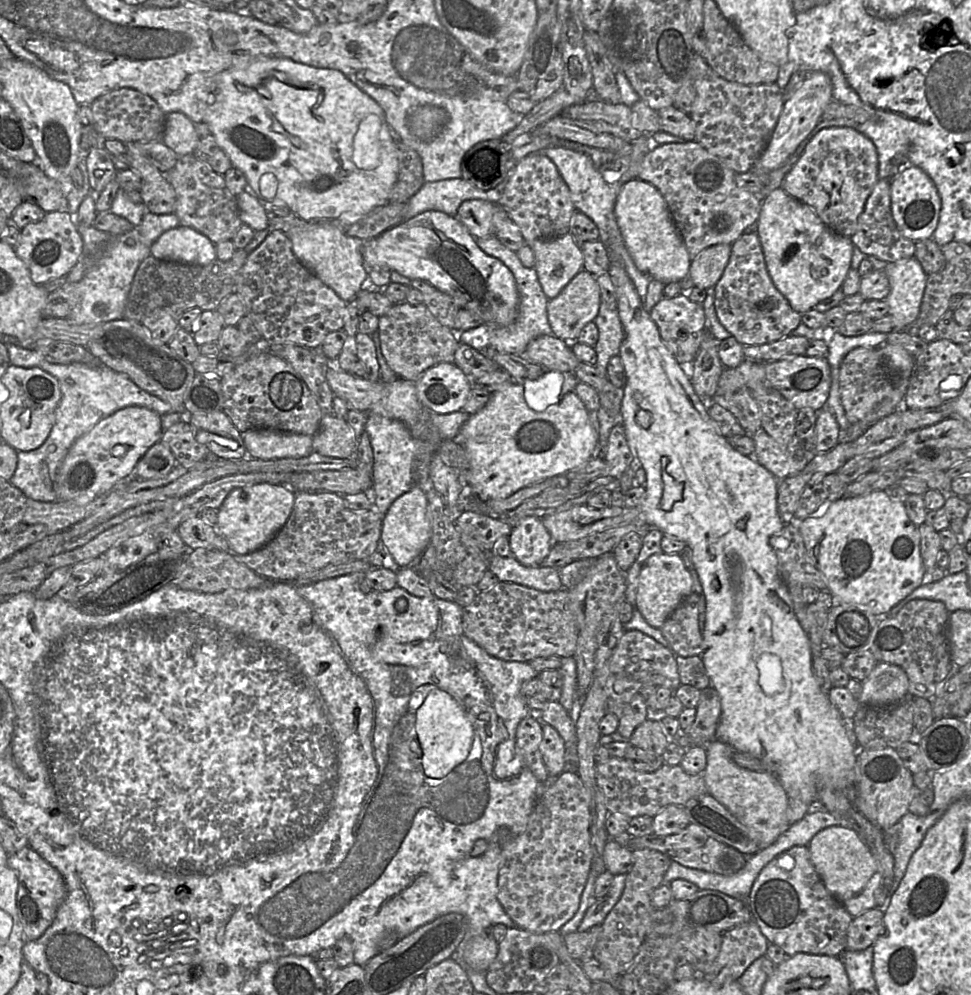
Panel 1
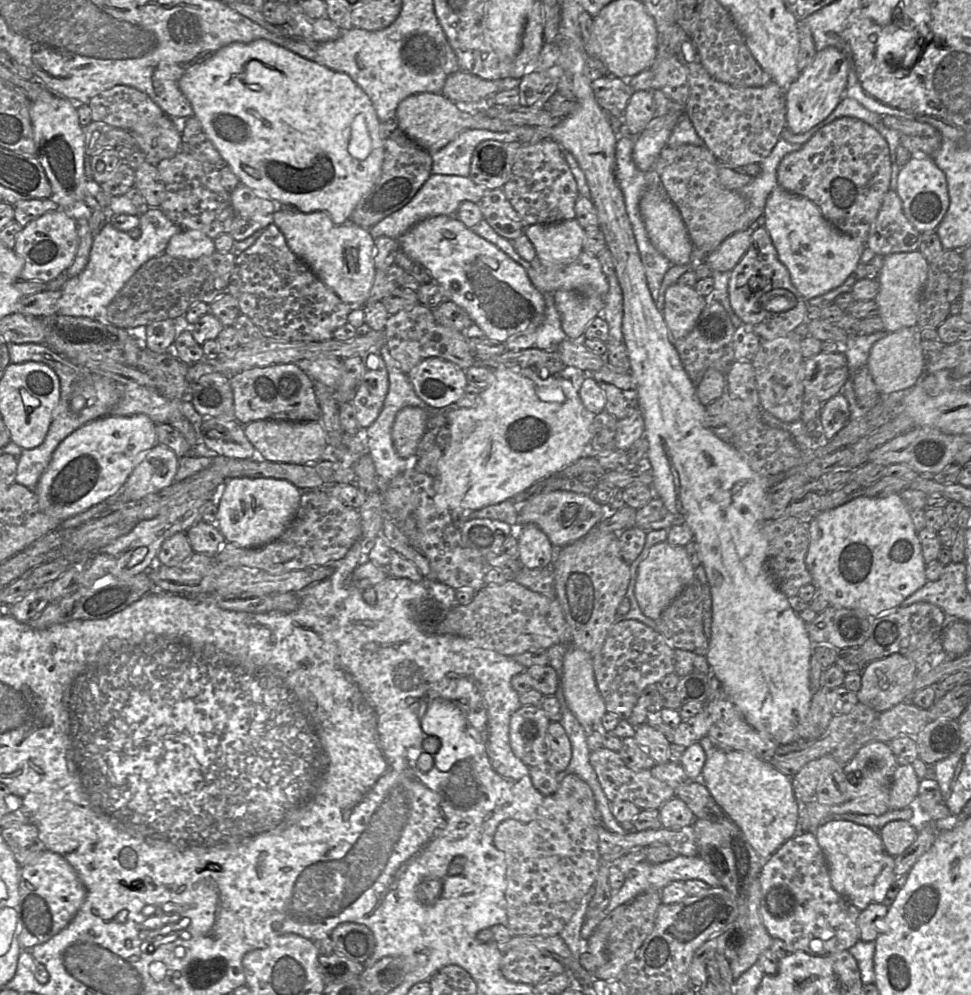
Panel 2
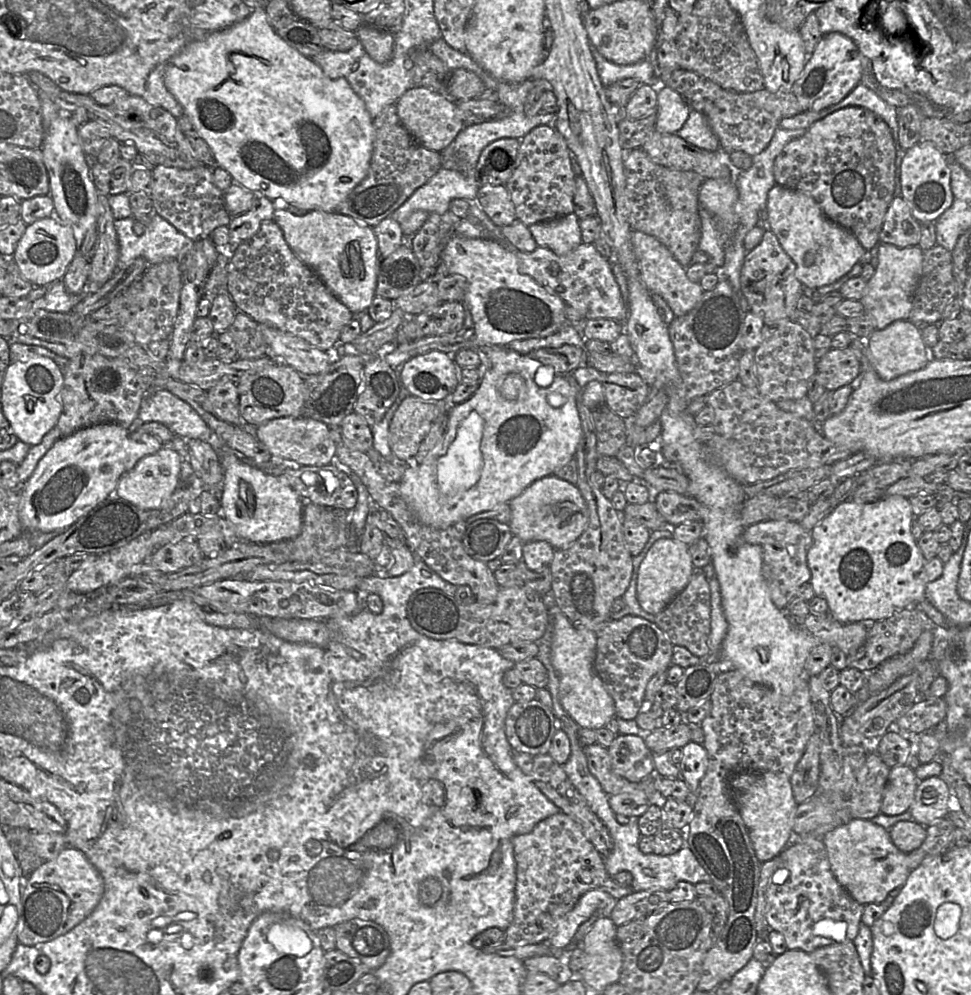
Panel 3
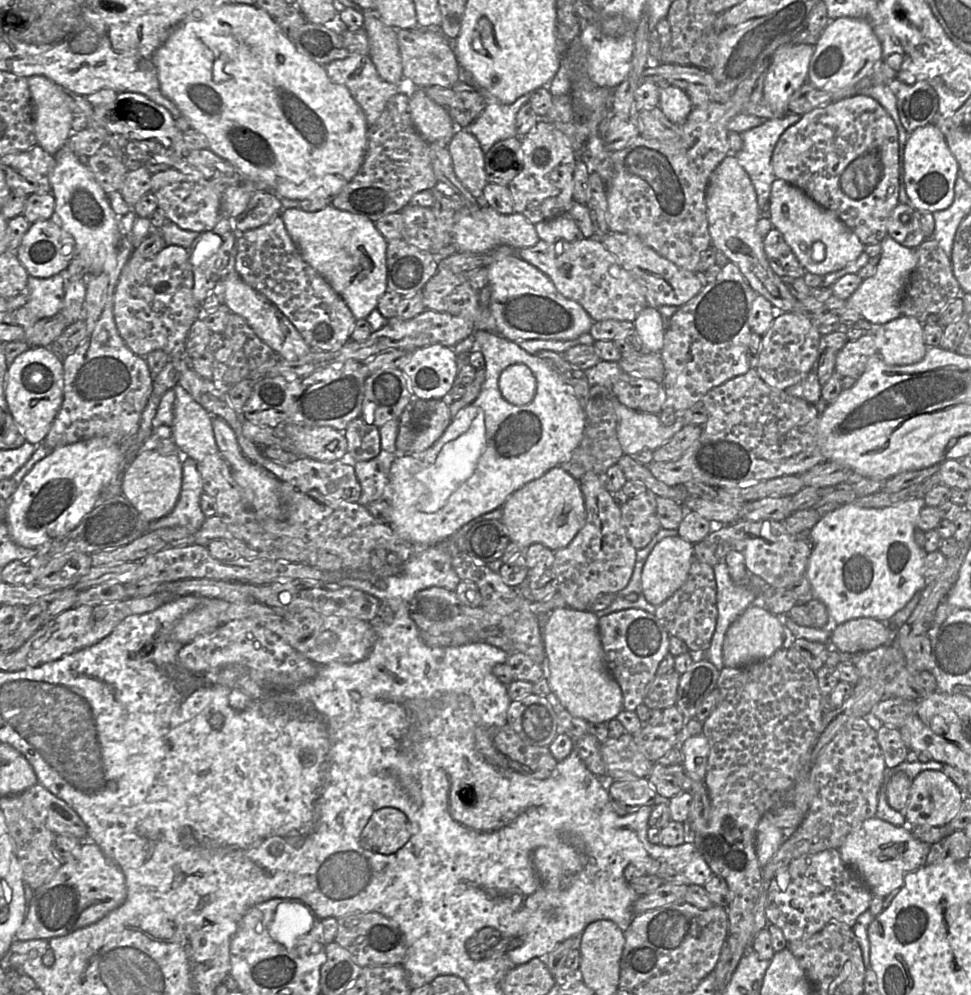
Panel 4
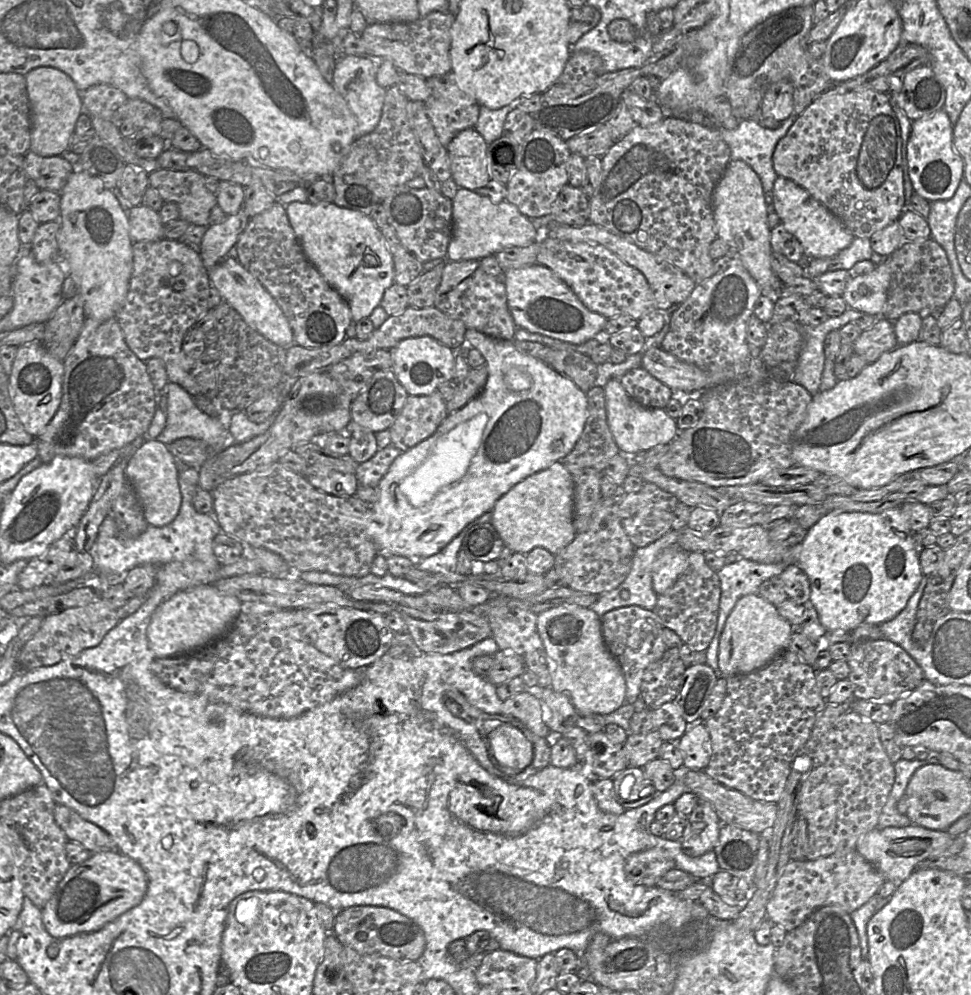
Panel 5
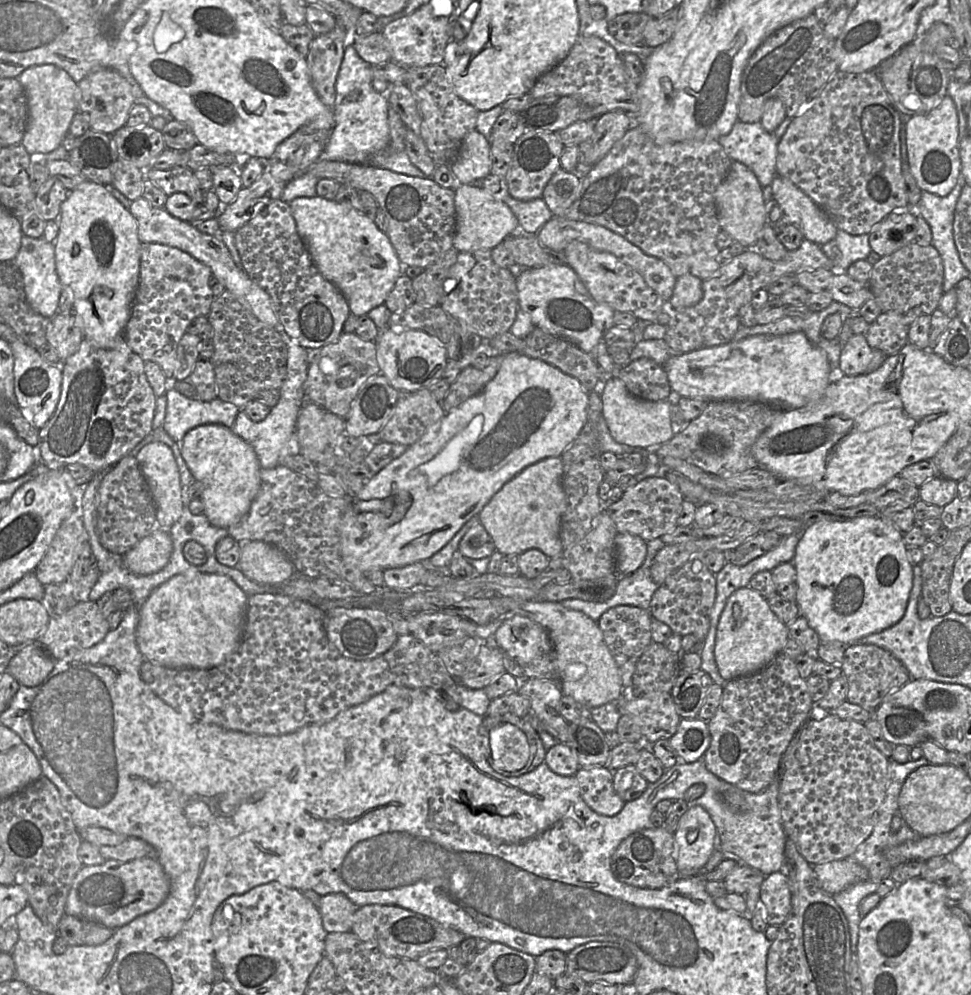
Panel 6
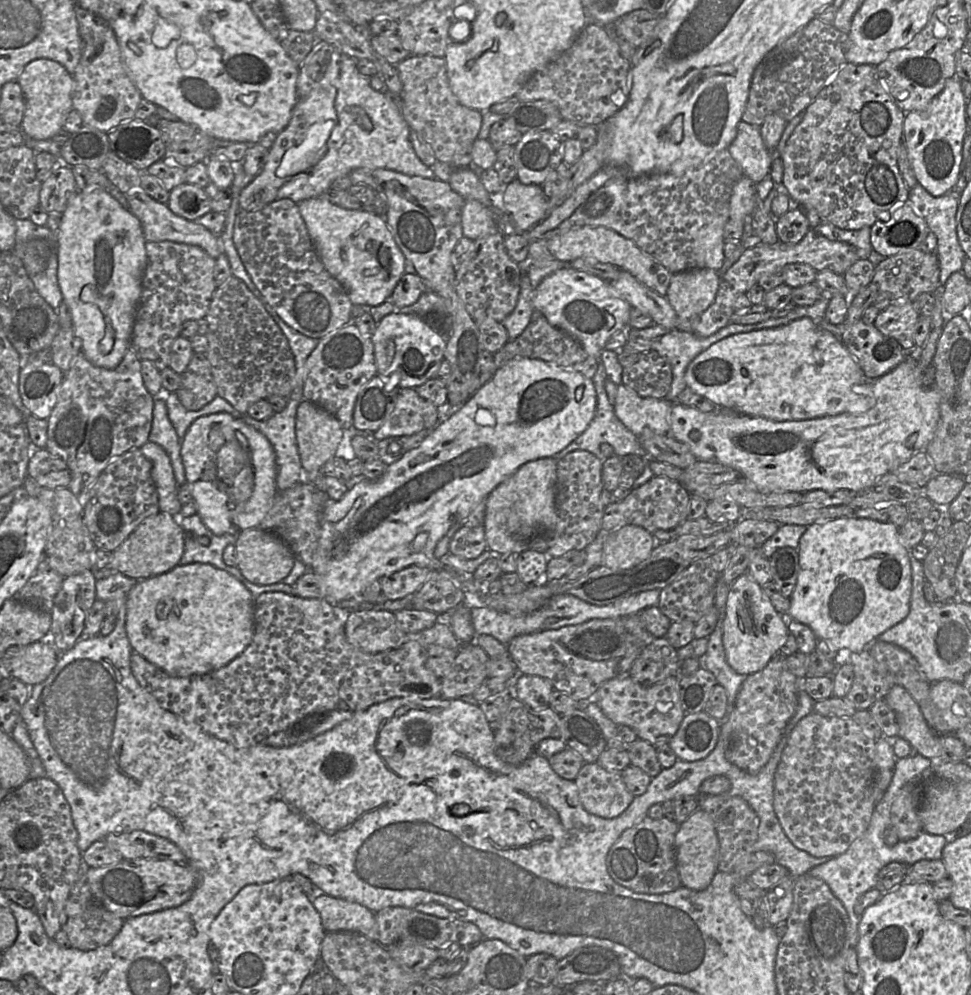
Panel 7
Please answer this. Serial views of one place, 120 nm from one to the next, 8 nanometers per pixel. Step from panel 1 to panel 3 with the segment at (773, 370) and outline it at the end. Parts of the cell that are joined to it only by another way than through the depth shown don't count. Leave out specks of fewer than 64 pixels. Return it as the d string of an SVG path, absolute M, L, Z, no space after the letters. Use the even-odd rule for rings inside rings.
M849 348L830 349L816 361L816 372L819 383L826 391L835 391L842 386L850 385L861 372L861 364Z

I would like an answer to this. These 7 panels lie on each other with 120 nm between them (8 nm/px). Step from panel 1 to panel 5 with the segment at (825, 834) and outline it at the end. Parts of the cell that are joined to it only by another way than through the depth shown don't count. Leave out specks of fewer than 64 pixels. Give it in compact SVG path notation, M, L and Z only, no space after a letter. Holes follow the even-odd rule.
M918 825L874 828L858 840L855 850L870 862L885 880L894 882L898 887L917 869L919 863L943 852L952 844L953 839L947 830L930 830Z

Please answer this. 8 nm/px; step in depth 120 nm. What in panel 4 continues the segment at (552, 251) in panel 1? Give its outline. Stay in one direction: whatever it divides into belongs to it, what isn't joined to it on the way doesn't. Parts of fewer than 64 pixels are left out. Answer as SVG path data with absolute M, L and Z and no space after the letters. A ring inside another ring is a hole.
M563 213L551 219L535 224L539 240L549 243L557 241L573 242L583 239L581 230L569 213Z

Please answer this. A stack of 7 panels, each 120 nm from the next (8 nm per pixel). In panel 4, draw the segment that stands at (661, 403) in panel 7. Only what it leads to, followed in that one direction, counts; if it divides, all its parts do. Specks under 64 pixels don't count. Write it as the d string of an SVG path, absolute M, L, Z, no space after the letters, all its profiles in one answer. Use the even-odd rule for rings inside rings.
M612 395L611 400L617 417L617 437L624 455L633 456L642 450L654 451L686 425L682 412L672 425L665 426L657 414L630 409Z

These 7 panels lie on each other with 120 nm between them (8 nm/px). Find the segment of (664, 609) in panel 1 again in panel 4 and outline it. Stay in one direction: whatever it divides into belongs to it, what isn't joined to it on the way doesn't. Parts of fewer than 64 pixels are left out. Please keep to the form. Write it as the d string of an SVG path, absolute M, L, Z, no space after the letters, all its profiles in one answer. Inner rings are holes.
M678 536L666 537L655 545L641 575L642 592L650 604L661 605L685 583L693 547Z

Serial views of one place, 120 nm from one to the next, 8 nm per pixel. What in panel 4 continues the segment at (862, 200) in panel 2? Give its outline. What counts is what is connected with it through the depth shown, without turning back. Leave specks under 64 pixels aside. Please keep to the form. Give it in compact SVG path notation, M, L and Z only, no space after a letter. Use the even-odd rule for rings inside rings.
M856 94L828 105L818 107L803 114L800 120L790 126L779 138L772 155L772 167L776 178L796 186L823 208L833 212L847 225L864 244L880 243L887 236L888 223L894 208L899 203L899 138L895 122L875 99L864 94Z

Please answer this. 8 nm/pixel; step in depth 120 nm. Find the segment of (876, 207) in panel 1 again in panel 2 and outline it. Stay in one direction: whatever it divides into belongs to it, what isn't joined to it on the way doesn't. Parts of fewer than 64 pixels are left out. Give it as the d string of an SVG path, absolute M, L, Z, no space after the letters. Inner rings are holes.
M889 189L884 195L865 246L882 256L915 251L919 246L920 234L904 215L898 194Z

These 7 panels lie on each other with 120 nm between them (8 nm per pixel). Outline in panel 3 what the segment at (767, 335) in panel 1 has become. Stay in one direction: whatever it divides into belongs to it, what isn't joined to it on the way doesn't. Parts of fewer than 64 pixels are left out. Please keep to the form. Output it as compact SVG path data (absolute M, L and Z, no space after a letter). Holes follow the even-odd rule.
M765 230L761 242L746 254L740 272L740 291L745 296L749 309L762 314L764 325L773 325L785 318L791 319L797 309L805 286L795 277L795 270L795 263L770 230Z

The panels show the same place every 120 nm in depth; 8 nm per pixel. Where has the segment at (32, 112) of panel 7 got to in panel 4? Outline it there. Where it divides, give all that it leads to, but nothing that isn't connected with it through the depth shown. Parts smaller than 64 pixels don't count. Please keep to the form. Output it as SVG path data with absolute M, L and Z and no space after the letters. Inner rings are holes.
M42 75L28 77L34 112L37 144L50 154L56 154L68 144L72 134L74 114L67 105L65 90Z

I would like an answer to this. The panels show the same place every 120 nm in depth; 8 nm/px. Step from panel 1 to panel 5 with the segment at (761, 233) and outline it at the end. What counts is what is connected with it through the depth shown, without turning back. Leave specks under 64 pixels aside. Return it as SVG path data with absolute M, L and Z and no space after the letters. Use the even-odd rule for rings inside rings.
M778 176L772 194L775 212L785 229L799 240L806 258L818 259L835 256L847 248L855 238L839 218L791 179Z

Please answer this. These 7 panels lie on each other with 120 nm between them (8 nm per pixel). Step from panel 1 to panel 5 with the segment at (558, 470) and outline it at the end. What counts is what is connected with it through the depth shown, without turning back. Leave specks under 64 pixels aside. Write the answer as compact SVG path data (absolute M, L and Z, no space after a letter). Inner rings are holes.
M467 329L466 346L480 351L486 360L488 369L487 382L479 395L470 400L464 407L448 414L437 430L429 438L418 443L408 451L403 451L391 464L386 474L378 484L378 500L371 512L371 521L368 526L368 535L378 548L378 553L385 555L401 555L411 559L425 558L434 555L447 546L468 524L474 519L491 511L496 501L506 494L513 486L528 476L551 466L571 452L580 438L587 417L588 404L586 393L583 392L571 379L558 373L543 361L524 354L517 350L512 340L492 338L476 329ZM511 368L523 368L532 378L532 386L521 392L510 391L504 383L504 375Z

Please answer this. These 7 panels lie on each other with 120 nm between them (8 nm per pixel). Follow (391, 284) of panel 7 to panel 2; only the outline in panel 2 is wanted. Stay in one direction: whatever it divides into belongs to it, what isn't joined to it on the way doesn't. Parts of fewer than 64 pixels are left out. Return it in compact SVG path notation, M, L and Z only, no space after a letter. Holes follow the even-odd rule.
M276 210L272 223L283 233L290 250L344 303L352 307L365 306L376 272L373 263L375 239L369 229L351 220L335 224L324 212L292 214Z

